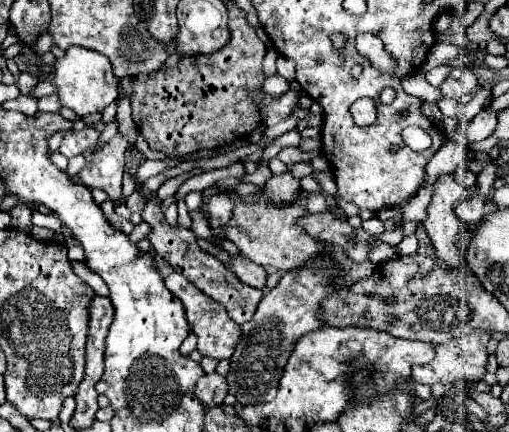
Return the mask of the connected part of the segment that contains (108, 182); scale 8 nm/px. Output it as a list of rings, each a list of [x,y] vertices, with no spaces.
[[[120,131],[92,155],[92,161],[78,173],[80,181],[92,189],[110,193],[112,199],[122,197],[122,175],[124,175],[124,151],[128,141]]]

